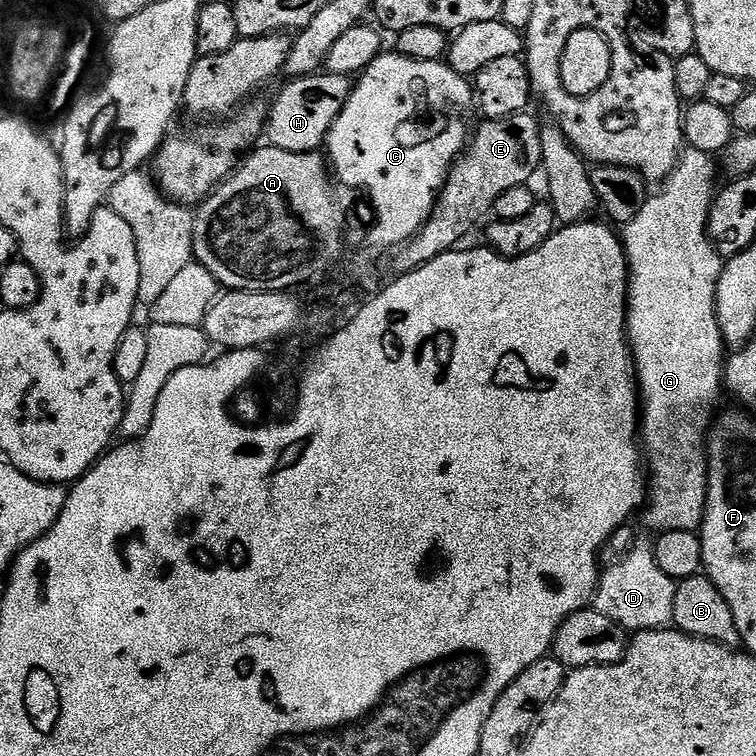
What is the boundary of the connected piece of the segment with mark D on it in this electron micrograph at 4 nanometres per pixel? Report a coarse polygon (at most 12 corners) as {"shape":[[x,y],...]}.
{"shape":[[637,542],[601,571],[594,607],[632,634],[666,628],[677,581]]}

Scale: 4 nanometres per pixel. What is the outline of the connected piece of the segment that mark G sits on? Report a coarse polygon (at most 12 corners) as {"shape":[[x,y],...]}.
{"shape":[[717,161],[622,228],[653,533],[696,532],[726,345]]}

